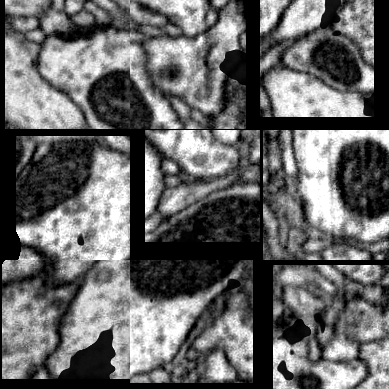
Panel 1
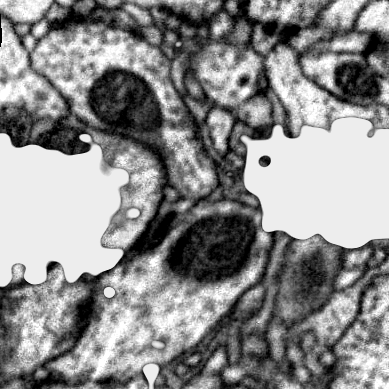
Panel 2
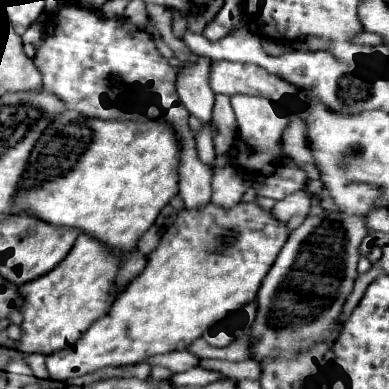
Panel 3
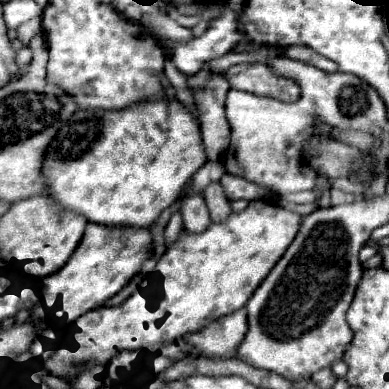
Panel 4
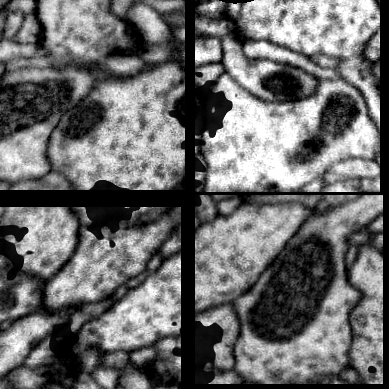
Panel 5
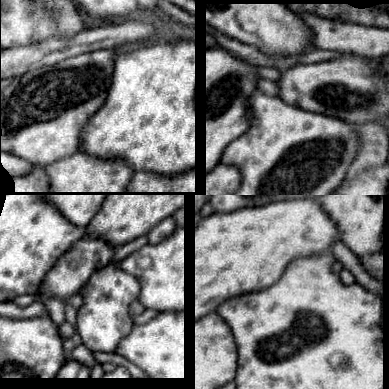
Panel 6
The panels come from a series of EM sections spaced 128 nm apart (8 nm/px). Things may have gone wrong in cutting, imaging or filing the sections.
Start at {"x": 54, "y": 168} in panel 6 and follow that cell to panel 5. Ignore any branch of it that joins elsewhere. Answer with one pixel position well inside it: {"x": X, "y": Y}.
{"x": 40, "y": 234}

